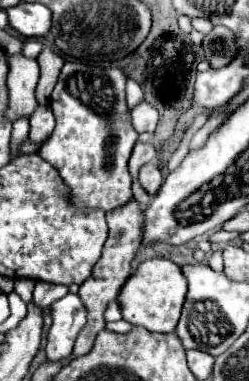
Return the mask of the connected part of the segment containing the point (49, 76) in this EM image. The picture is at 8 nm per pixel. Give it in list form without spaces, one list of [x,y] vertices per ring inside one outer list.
[[[44,47],[42,53],[36,57],[38,65],[40,65],[40,81],[36,85],[36,101],[40,105],[48,105],[50,101],[50,91],[54,89],[54,83],[56,83],[56,75],[58,75],[58,69],[62,69],[62,55],[56,53],[54,49],[50,47]]]

